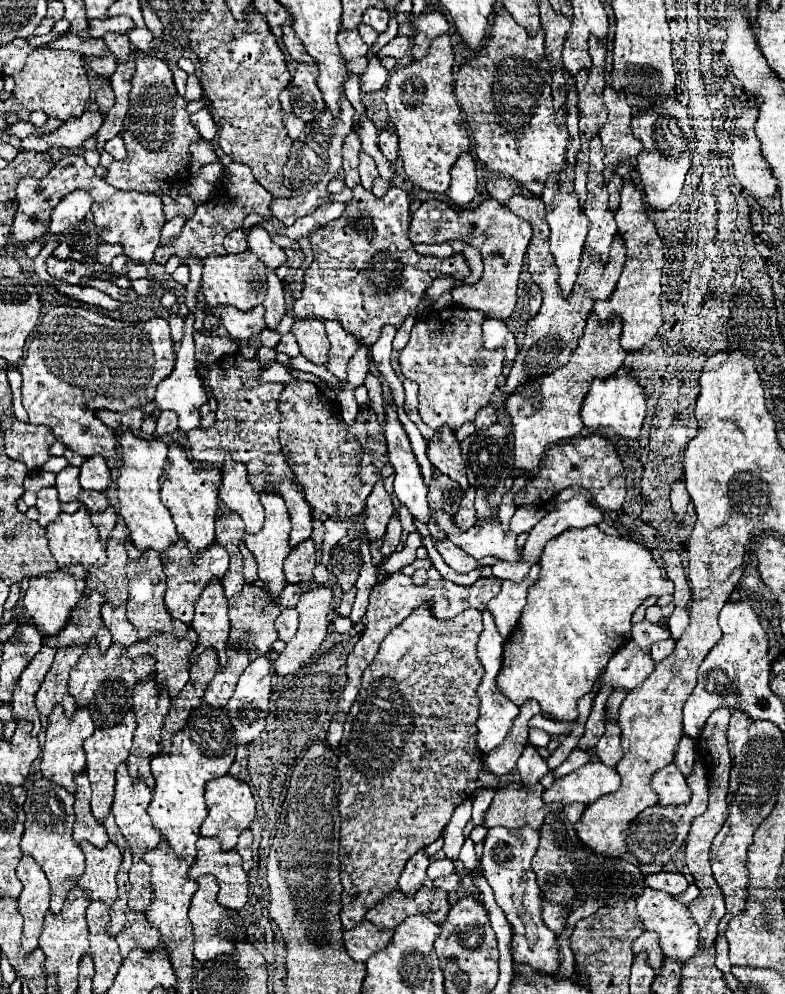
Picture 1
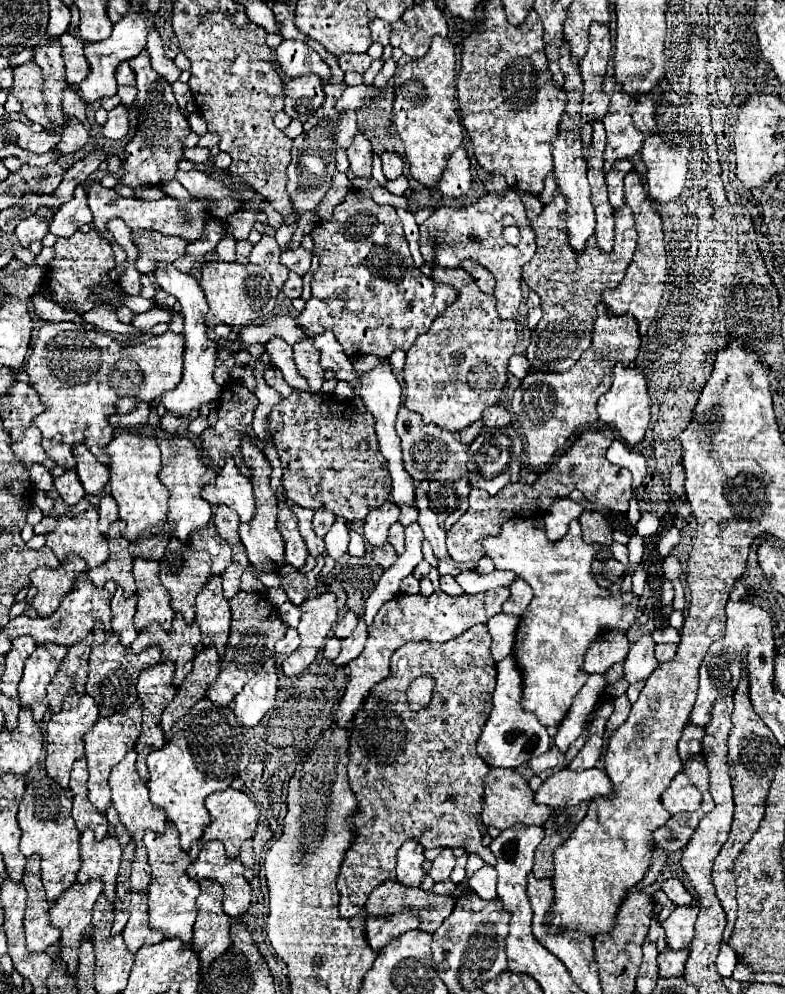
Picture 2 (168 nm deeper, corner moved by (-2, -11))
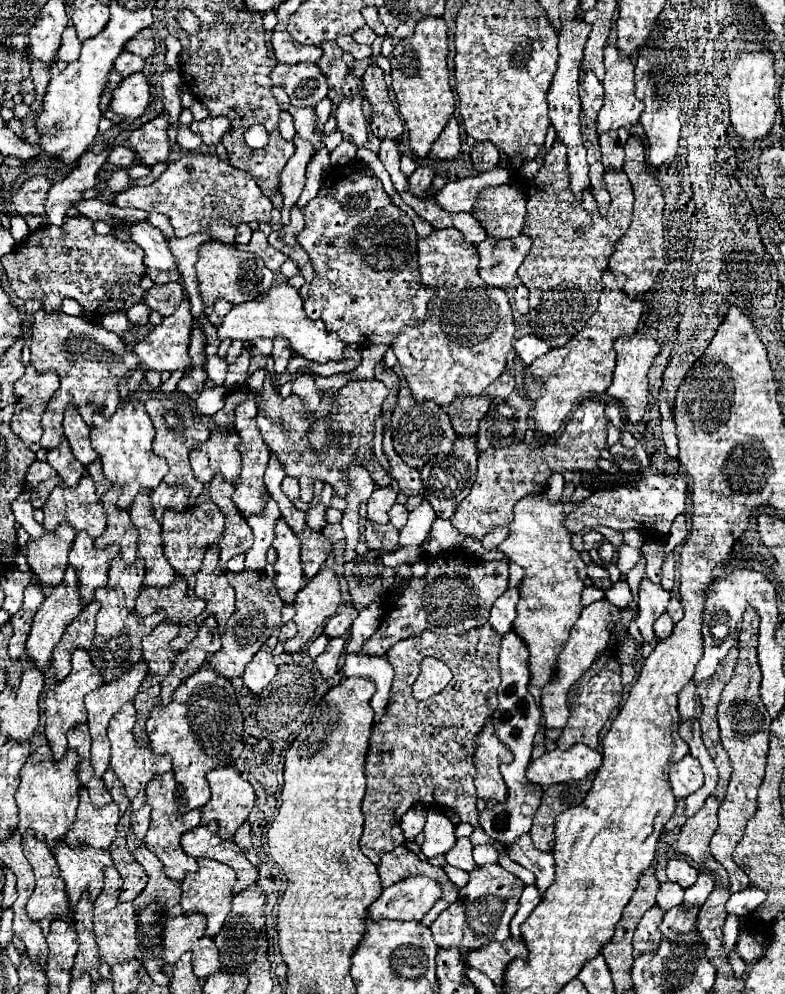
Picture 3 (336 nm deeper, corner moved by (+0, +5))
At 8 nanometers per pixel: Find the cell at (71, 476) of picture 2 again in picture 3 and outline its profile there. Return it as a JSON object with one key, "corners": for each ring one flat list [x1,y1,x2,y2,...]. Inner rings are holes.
{"corners":[[63,440,57,448,49,450,49,454,47,454,47,464,51,464,51,466,57,470,57,474,61,476,61,480,63,480,65,486,69,486,69,488,77,486,79,480,81,480,81,476,83,476,83,472,85,472,85,468,83,468,83,466,77,462,77,458,73,456,67,440]]}

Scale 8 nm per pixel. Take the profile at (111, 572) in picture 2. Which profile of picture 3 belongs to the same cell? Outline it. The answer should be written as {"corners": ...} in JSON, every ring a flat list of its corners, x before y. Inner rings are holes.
{"corners":[[111,506,107,510,107,528,95,540,95,546,97,550,119,546,125,562,133,562,137,558,137,530,131,524,129,510,119,510,117,506]]}

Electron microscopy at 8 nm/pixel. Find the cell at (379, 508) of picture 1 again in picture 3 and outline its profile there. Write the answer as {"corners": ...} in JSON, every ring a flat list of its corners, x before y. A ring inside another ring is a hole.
{"corners":[[391,486,375,488,373,496,367,502,367,518,373,522,379,522,379,524,387,524,389,522,387,510,395,504,395,498,397,498,397,494]]}

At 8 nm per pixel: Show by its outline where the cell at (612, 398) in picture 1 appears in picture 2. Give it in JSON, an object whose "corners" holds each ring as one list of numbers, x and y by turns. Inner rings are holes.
{"corners":[[617,364,613,368,613,386,609,388,609,392,605,392,599,398,597,404,597,412,599,412,599,422,601,424,611,424,623,438,625,444,635,446,637,442,643,440,647,424,649,424,649,394,647,394,647,380,641,368,637,366,623,366]]}

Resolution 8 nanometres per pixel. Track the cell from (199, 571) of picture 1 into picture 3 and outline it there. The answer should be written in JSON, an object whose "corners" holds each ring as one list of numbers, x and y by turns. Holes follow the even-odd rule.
{"corners":[[203,502,203,504,197,504,197,506,189,506,183,512,165,510,165,514,163,514,163,528,161,528,163,552,165,552,165,558,169,560,169,564,173,566,175,574,187,580,189,594,193,592,195,572,201,566,205,550,211,544,217,544,221,534,223,534,223,514,213,502]]}

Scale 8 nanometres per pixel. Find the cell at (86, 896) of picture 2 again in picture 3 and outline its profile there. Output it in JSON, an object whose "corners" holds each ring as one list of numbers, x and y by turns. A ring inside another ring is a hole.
{"corners":[[59,842,53,850,61,878,65,882,65,892,69,896,69,906,73,908,83,894,95,900,103,890,103,870,113,864,107,850,97,850,91,846,69,848]]}

